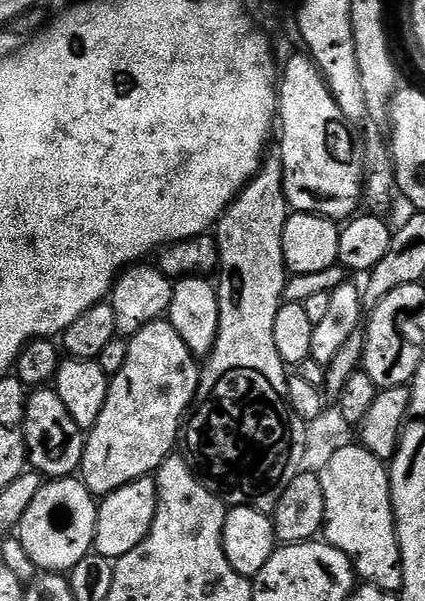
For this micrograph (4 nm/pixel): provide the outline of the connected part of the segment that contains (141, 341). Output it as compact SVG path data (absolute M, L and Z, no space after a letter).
M169 319L153 320L147 328L141 328L140 331L135 332L133 336L129 337L128 358L124 362L121 370L113 373L112 379L110 380L110 393L104 402L104 410L100 410L100 418L96 418L96 426L89 429L86 437L86 449L84 450L84 458L82 459L82 467L80 469L80 479L86 485L86 489L94 493L95 497L101 498L107 496L110 492L120 490L120 486L124 486L128 482L138 480L142 476L157 473L158 468L175 451L174 443L177 440L179 443L180 429L183 427L184 417L191 411L192 405L198 395L199 379L199 361L190 353L188 346L184 346L184 338L180 338L180 334L176 334L176 330L172 330Z

